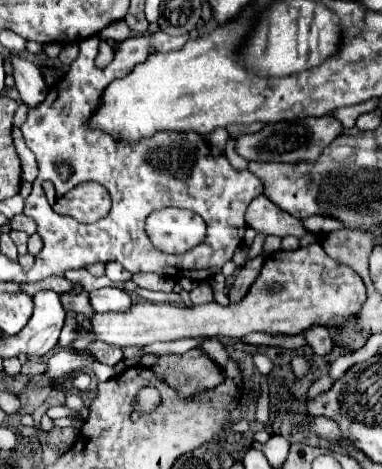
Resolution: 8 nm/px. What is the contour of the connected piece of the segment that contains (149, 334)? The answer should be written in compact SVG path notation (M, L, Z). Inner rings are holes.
M319 242L303 246L293 252L273 252L267 256L263 270L247 296L229 306L217 302L201 306L175 306L175 304L133 304L129 312L105 312L91 318L91 328L97 340L115 346L149 346L153 342L167 342L179 338L213 338L229 336L243 338L251 332L267 334L301 334L313 324L335 326L351 318L359 304L365 300L365 284L351 268L331 260Z

